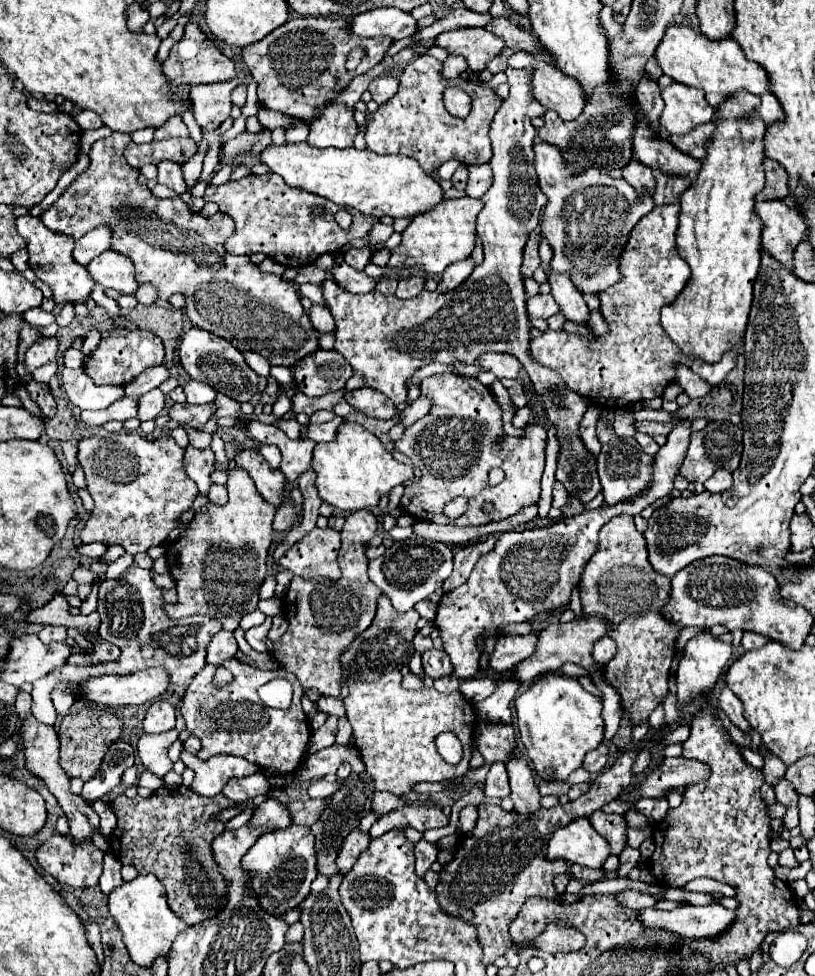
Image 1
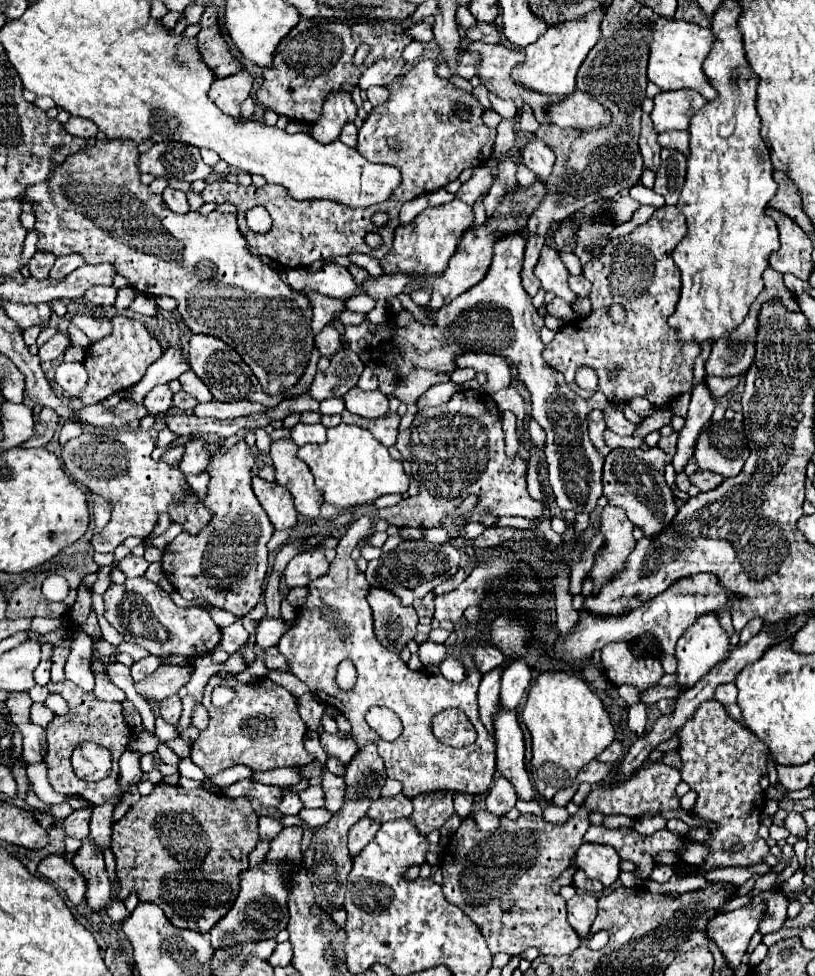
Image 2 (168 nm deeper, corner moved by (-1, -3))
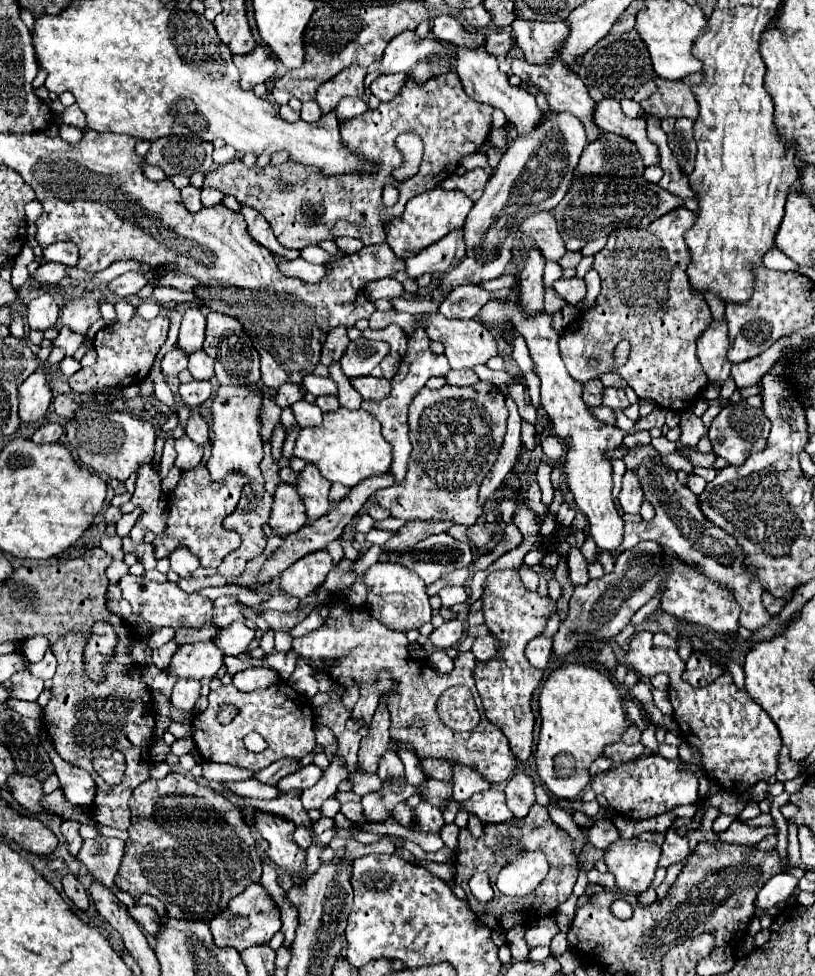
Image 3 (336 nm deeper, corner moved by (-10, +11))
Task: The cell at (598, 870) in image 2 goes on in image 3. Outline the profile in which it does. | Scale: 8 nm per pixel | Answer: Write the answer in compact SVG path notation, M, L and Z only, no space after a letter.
M620 838L606 850L604 862L616 876L616 886L638 896L652 886L660 854L662 850L658 844L642 842L638 838Z

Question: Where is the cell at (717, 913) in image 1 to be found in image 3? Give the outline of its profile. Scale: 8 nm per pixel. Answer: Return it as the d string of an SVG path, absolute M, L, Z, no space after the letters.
M790 872L772 876L772 880L768 880L766 886L758 892L756 910L760 910L760 908L772 908L772 906L788 900L790 894L794 892L796 884L798 884L798 880Z

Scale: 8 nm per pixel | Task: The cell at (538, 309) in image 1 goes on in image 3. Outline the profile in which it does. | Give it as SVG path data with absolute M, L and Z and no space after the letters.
M560 278L554 282L554 290L572 306L576 306L578 302L584 300L586 296L586 282L584 278Z

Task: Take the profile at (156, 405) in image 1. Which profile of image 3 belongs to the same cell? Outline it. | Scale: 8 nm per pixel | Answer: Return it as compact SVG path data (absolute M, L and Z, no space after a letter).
M176 344L162 358L162 372L168 376L178 376L180 370L184 370L186 366L188 366L188 354L184 354L184 350L180 350Z

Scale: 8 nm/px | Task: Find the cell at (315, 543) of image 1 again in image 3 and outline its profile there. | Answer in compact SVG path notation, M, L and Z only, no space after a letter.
M326 550L312 552L282 572L280 588L290 596L306 598L324 584L326 576L332 568L334 568L334 564Z

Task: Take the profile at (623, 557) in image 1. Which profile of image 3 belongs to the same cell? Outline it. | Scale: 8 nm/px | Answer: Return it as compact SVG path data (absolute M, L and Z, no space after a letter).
M626 470L624 478L622 478L622 492L620 492L618 500L620 500L620 506L622 506L624 512L630 512L630 514L638 514L640 512L640 504L644 500L644 492L642 492L640 480L636 478L634 470Z

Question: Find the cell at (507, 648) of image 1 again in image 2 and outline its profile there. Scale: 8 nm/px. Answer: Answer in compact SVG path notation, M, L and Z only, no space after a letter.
M479 646L475 650L475 666L483 674L503 666L503 662L505 662L505 656L495 646Z

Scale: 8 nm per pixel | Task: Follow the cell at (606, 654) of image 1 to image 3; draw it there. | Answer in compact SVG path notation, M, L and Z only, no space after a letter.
M638 632L632 642L632 650L626 654L626 668L634 668L643 677L653 677L655 672L666 672L670 676L670 700L674 708L674 720L690 746L696 746L702 752L702 762L708 770L708 776L716 778L726 792L744 794L758 780L766 780L776 774L778 752L782 748L780 732L772 718L748 696L746 690L740 690L730 672L724 672L716 682L694 688L684 682L684 660L672 648L658 648L652 644L650 632Z

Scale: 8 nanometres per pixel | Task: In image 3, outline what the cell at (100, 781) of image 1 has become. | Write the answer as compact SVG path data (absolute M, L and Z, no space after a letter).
M64 820L62 826L60 826L60 832L62 832L62 836L64 836L66 842L68 842L68 852L70 852L72 856L78 854L80 844L82 844L82 838L80 838L80 834L78 834L78 828L80 828L80 822L76 822L76 820Z

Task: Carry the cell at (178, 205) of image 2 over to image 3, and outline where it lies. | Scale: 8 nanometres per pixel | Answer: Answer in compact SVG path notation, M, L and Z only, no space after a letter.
M186 186L186 188L182 188L182 202L184 202L186 210L190 210L190 212L200 212L200 210L202 210L200 190L194 188L194 186Z

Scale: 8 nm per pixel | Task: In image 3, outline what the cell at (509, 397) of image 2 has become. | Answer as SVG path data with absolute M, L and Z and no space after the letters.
M524 422L522 424L522 442L524 442L526 450L534 450L534 446L536 446L534 438L536 438L536 428L530 422Z

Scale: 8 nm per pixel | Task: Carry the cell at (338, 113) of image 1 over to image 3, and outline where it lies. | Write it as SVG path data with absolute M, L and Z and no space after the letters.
M348 66L348 70L342 70L340 74L336 74L336 78L324 82L324 86L320 86L320 90L316 92L316 102L320 104L322 112L328 114L346 96L362 98L366 74L368 70L364 70L362 66Z

